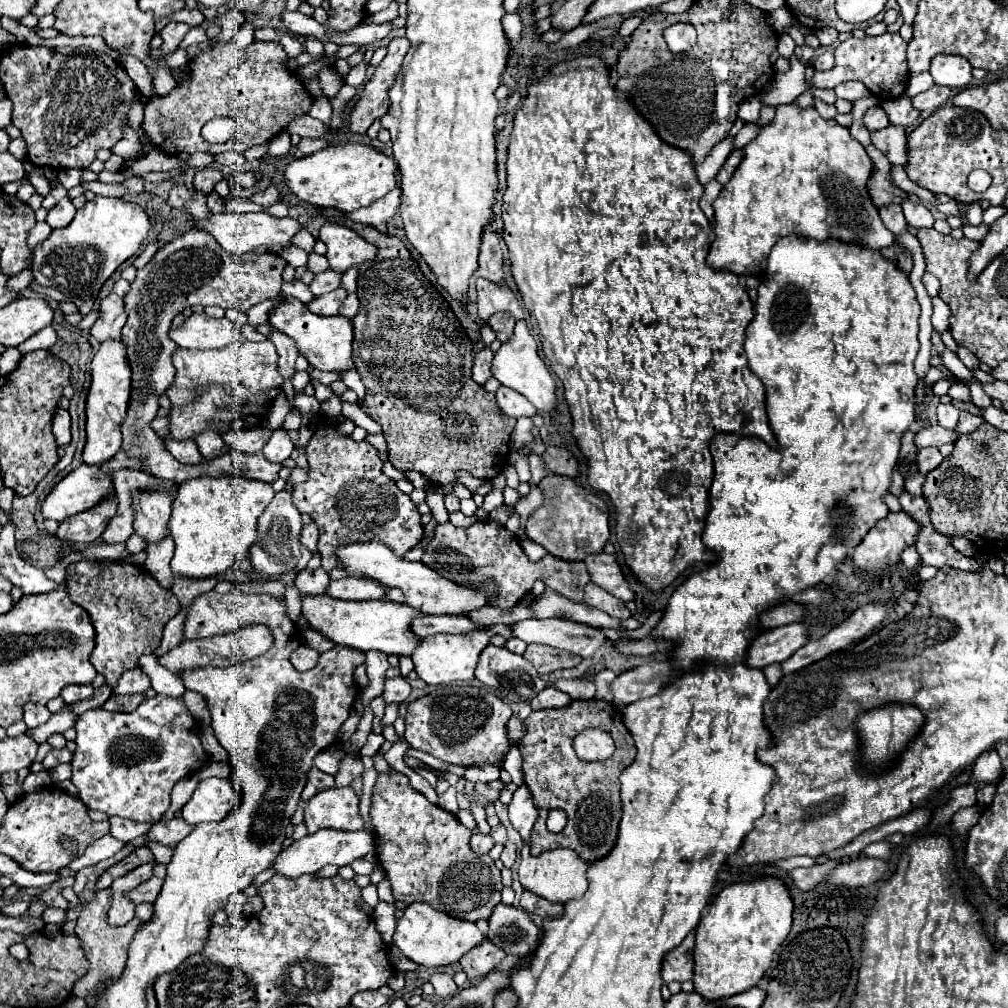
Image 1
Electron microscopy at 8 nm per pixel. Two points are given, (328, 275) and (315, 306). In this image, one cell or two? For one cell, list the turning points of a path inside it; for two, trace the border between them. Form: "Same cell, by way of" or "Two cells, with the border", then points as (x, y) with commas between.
Two cells, with the border (314, 297), (321, 297), (323, 294), (328, 294), (329, 292), (333, 292), (333, 290), (338, 290), (340, 287)

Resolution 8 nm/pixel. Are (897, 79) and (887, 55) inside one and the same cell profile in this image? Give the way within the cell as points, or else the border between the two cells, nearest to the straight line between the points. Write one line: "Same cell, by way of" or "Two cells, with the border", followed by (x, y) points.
Same cell, by way of (893, 68)

